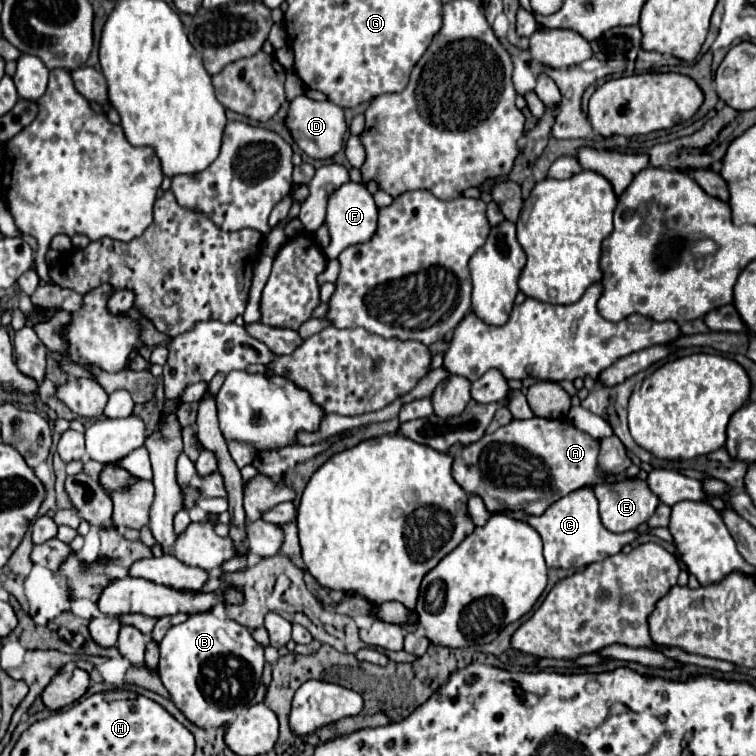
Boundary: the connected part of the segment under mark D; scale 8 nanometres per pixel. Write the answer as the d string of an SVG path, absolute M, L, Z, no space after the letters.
M298 96L290 102L290 110L288 110L288 118L286 118L286 128L290 130L294 142L298 144L298 148L308 154L314 160L328 160L332 158L336 152L340 152L342 144L344 144L344 134L348 130L346 118L344 118L344 110L328 100L324 102L316 102L310 100L308 96Z

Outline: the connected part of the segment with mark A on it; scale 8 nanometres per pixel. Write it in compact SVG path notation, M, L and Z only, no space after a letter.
M540 416L512 420L494 434L486 434L476 444L464 446L454 456L454 480L468 492L484 500L488 512L528 512L540 516L548 504L568 496L576 488L614 484L618 474L600 474L598 468L600 440L578 430L568 418L546 420Z

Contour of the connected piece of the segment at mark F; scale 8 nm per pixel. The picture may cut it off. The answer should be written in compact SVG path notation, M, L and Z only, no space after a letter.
M348 182L342 188L338 188L330 198L328 198L328 212L326 212L326 224L330 230L330 246L324 250L324 254L332 260L338 258L338 254L354 244L364 244L368 242L378 226L378 208L372 200L372 194L366 190L364 184Z

